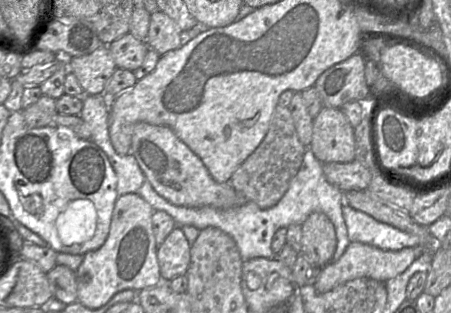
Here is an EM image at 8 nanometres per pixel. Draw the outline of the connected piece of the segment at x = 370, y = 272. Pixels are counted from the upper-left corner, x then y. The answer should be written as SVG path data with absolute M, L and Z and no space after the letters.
M350 242L343 255L335 263L328 263L321 268L314 287L319 293L326 293L338 285L357 278L371 278L381 282L395 278L403 273L416 259L413 247L401 250L382 250L361 242Z

